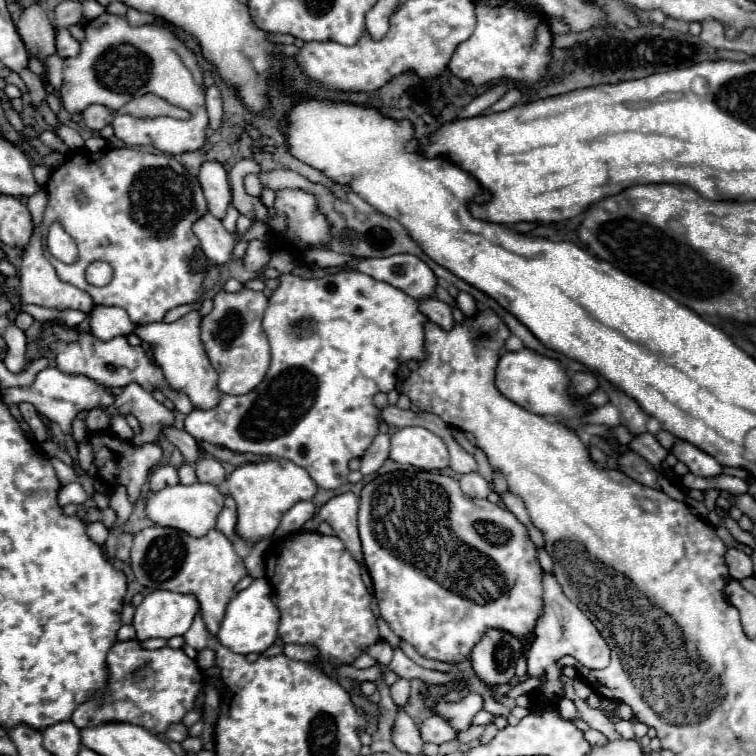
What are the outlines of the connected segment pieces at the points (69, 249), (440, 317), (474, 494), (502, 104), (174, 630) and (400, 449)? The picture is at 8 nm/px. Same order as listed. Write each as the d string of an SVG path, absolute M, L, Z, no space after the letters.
M54 222L50 226L50 232L48 232L48 250L52 252L52 256L56 256L58 260L62 260L66 264L72 264L78 258L76 244L66 234L66 230L62 228L60 222Z
M430 296L430 298L420 298L420 300L418 300L418 308L420 308L420 312L422 312L426 318L434 320L436 324L442 324L442 328L452 328L452 326L454 326L452 308L450 308L446 302L442 302L442 300L434 298L434 296Z
M464 474L460 478L460 486L462 486L462 492L470 498L486 498L492 492L490 484L480 474Z
M514 86L514 88L510 88L494 106L490 106L488 110L486 110L486 114L490 114L490 112L500 112L500 110L508 110L508 108L512 108L518 100L520 100L520 88L518 86Z
M154 590L148 594L134 614L136 638L172 638L182 636L194 616L198 614L198 600L194 594L180 594L168 590Z
M410 426L392 434L390 458L398 464L410 464L422 470L442 470L448 466L448 448L434 432Z

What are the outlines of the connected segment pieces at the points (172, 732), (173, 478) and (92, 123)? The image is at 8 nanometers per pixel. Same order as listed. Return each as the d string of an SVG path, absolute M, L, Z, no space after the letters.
M180 722L180 724L170 724L170 728L166 730L166 736L174 742L182 742L188 738L188 728Z
M162 464L162 466L158 466L158 468L152 470L148 484L150 484L150 490L152 490L152 492L158 492L158 490L162 490L162 488L166 488L166 486L174 486L174 484L178 484L178 482L180 482L180 480L178 480L176 468L170 466L170 464Z
M92 104L82 112L82 120L90 130L100 132L104 126L108 126L112 122L112 112L106 106Z

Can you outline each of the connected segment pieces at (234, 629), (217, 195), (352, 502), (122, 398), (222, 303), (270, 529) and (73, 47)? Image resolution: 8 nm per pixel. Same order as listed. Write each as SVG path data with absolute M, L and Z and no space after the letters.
M258 578L246 590L238 592L230 600L226 614L224 614L224 620L220 624L220 630L218 630L218 642L222 646L226 646L228 650L232 650L236 654L250 654L250 652L262 654L268 646L274 644L280 614L270 598L270 592L272 592L272 588L270 588L268 580Z
M208 160L202 164L198 180L202 184L204 196L208 200L208 210L210 214L214 214L216 218L224 218L226 208L232 200L232 188L230 188L230 180L228 180L228 172L224 168L224 164L216 162L216 160Z
M352 492L328 500L314 520L326 520L334 528L334 534L344 542L346 550L354 556L354 560L358 564L364 564L362 544L358 536L358 498Z
M136 382L128 384L120 394L116 394L116 404L122 416L134 414L140 422L141 430L132 440L135 446L156 442L160 434L166 428L172 428L176 422L174 410L154 400L154 396Z
M220 290L214 296L214 310L202 320L202 342L208 358L218 372L218 390L222 394L246 394L254 390L270 366L270 346L262 330L262 316L268 306L264 292L242 290L228 294Z
M266 458L260 462L248 462L238 466L224 482L224 492L236 500L238 506L238 534L244 540L256 542L258 538L268 538L280 526L282 516L298 502L312 500L318 486L310 474L290 460Z
M62 28L60 32L58 32L58 36L56 36L56 54L60 56L60 58L68 58L68 56L78 56L78 52L80 52L80 42L76 42L74 38L72 38L72 34L66 30L66 28Z

